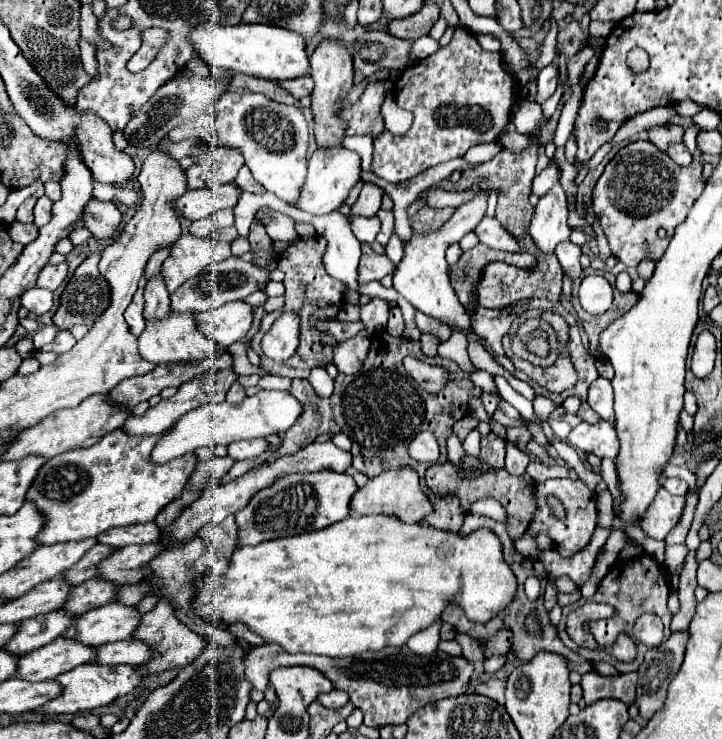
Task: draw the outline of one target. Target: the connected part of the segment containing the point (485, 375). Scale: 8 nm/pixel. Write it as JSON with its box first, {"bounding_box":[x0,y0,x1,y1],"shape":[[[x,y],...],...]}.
{"bounding_box":[469,366,497,392],"shape":[[[473,366],[473,372],[469,374],[469,378],[471,378],[471,382],[473,382],[475,386],[481,386],[481,388],[487,390],[487,392],[497,392],[497,390],[495,390],[495,384],[493,384],[493,376],[491,376],[489,372]]]}

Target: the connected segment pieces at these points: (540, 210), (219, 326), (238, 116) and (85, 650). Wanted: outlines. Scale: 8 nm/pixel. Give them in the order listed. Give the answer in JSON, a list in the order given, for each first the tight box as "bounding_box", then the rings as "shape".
[{"bounding_box":[527,184,571,254],"shape":[[[555,184],[551,192],[539,198],[527,230],[539,252],[553,254],[557,244],[569,240],[571,226],[567,224],[567,216],[567,196],[561,184]]]},{"bounding_box":[195,300,253,348],"shape":[[[235,300],[215,310],[197,312],[195,320],[197,320],[197,328],[207,338],[215,340],[223,348],[229,348],[231,344],[243,340],[251,330],[253,306],[243,300]]]},{"bounding_box":[215,92,309,204],"shape":[[[225,92],[215,104],[217,144],[239,148],[255,180],[277,198],[293,204],[299,200],[307,176],[307,140],[309,126],[297,106],[285,106],[253,92]]]},{"bounding_box":[17,638,97,680],"shape":[[[57,638],[51,644],[21,656],[17,678],[23,680],[49,680],[63,672],[69,672],[75,666],[89,664],[97,656],[97,648],[81,644],[73,638]]]}]

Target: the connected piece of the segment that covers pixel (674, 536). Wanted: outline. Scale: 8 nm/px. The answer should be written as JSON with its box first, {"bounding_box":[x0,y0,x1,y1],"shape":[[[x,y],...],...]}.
{"bounding_box":[665,494,697,546],"shape":[[[687,494],[687,506],[685,506],[685,512],[683,512],[683,516],[681,516],[679,524],[677,524],[677,526],[667,534],[667,538],[665,538],[665,544],[667,544],[667,546],[683,544],[683,542],[685,542],[685,536],[687,536],[687,532],[689,532],[691,520],[693,520],[695,506],[697,506],[697,496]]]}

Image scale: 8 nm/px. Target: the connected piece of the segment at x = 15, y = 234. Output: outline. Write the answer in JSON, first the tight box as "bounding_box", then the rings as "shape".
{"bounding_box":[7,220,37,246],"shape":[[[17,220],[7,226],[7,232],[9,232],[11,240],[15,240],[23,246],[37,238],[37,226],[35,224],[23,224],[23,222],[17,222]]]}

